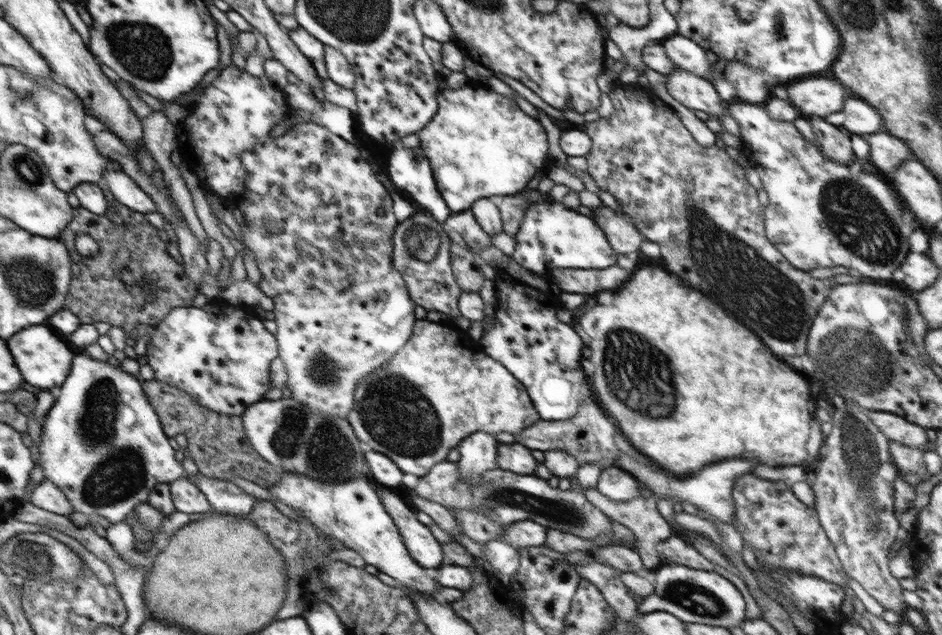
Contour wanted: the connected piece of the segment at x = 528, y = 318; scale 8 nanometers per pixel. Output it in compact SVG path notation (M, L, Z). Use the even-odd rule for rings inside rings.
M533 287L522 290L497 290L499 305L495 307L495 323L480 340L483 352L499 362L526 388L532 404L542 420L572 419L585 395L585 377L588 376L582 364L582 347L586 345L581 332L574 324L564 323L556 317L556 306L548 300L548 294Z

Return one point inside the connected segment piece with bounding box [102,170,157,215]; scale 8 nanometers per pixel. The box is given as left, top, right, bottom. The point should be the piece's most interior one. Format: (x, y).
(125, 190)

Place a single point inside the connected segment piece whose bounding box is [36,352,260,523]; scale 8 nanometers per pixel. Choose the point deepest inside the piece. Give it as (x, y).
(102, 444)

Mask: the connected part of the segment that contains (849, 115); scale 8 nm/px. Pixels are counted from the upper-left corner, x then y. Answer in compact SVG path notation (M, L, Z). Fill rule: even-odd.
M845 100L842 108L842 114L846 116L844 126L852 132L852 134L874 134L874 132L884 132L882 126L882 118L880 114L868 106L862 100Z

